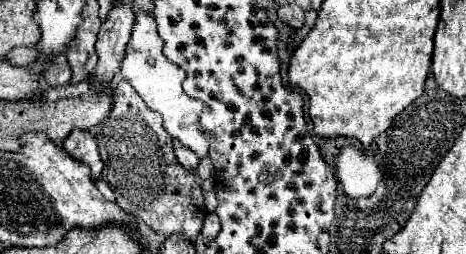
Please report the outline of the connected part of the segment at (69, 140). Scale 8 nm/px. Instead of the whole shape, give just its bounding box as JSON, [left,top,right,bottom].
[63,130,103,180]

